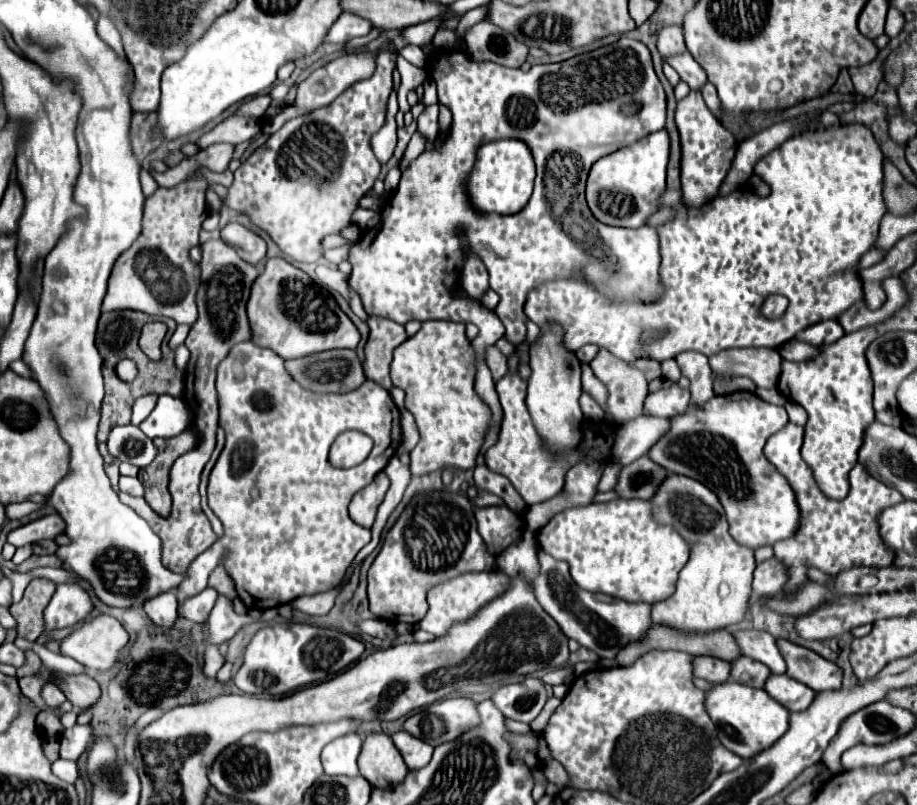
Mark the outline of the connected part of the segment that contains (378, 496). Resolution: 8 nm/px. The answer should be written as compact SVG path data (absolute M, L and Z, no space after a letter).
M380 472L366 488L362 488L360 492L354 494L354 498L350 502L350 518L364 528L372 528L376 510L378 510L380 502L384 500L388 486L390 486L388 476L384 472Z

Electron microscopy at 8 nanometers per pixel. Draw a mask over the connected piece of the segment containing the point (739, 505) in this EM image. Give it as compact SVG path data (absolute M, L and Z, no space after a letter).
M754 392L714 396L702 406L690 404L688 412L670 418L670 430L650 448L648 456L672 474L682 474L710 488L728 518L736 542L758 548L790 538L798 528L798 508L790 484L766 460L762 448L770 434L788 424L782 406L760 400Z

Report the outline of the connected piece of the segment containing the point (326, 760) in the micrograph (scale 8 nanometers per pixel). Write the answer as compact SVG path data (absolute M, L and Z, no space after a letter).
M344 734L322 750L322 766L328 776L358 776L358 754L362 748L362 738L358 734Z

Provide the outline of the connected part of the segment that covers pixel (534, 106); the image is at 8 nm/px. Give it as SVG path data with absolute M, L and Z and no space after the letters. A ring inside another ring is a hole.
M620 38L614 46L604 46L604 48L598 48L594 52L588 52L584 56L574 56L570 60L564 60L564 62L558 62L558 64L536 64L532 66L528 72L522 72L522 70L514 70L514 68L506 68L506 66L498 66L494 62L468 62L468 56L464 52L444 52L444 54L438 54L436 58L432 58L428 62L430 66L430 76L436 80L436 86L438 86L438 100L440 104L448 106L452 110L452 130L450 130L450 136L446 140L446 144L440 148L440 150L424 151L424 154L420 154L408 168L408 172L402 176L400 180L400 186L398 190L394 192L394 196L390 198L390 204L384 208L384 214L382 214L382 224L380 228L376 230L378 234L374 236L372 244L368 246L362 246L362 240L350 248L350 256L348 256L348 262L352 264L352 274L348 278L348 284L352 290L356 290L360 294L360 300L362 300L362 306L366 310L366 314L374 314L374 316L384 316L384 318L390 318L398 324L406 324L408 320L450 320L450 322L472 322L480 328L478 336L472 340L472 346L474 346L474 352L476 352L476 392L480 394L482 400L486 400L486 404L492 408L492 414L494 414L494 420L492 420L492 426L486 434L486 442L482 446L482 454L498 440L496 436L496 422L500 420L502 416L502 408L500 408L500 400L498 400L498 394L496 394L496 388L494 388L494 380L492 380L492 374L490 374L490 368L486 366L486 358L484 358L484 352L490 344L496 344L504 332L506 332L506 340L510 340L512 344L522 344L526 340L526 314L524 314L524 304L526 304L526 298L528 298L528 292L532 292L534 288L538 288L540 284L544 282L550 282L550 280L560 280L562 276L568 278L572 272L580 272L586 280L590 280L590 284L594 284L594 288L598 292L602 292L610 302L630 302L630 300L642 300L642 302L656 302L658 296L662 296L664 288L662 288L662 282L660 282L660 276L658 276L658 268L660 268L660 242L658 242L658 232L654 226L642 226L638 230L630 230L630 228L614 228L614 226L606 226L602 222L598 222L588 204L586 204L586 198L584 198L584 186L586 186L586 178L588 178L588 172L590 172L590 166L600 160L602 156L606 154L612 154L616 150L620 150L622 146L628 146L628 144L634 144L636 140L652 134L652 132L658 132L664 128L664 122L666 122L666 94L664 94L664 88L652 68L652 58L650 58L650 50L638 42L638 40L632 40L632 38ZM502 138L518 138L522 140L530 152L532 152L532 158L534 158L534 164L536 164L536 180L534 180L534 192L528 200L528 204L518 212L518 214L510 214L510 216L502 216L502 214L482 214L478 210L474 210L474 206L470 204L470 196L468 196L468 176L472 172L472 166L476 162L476 152L482 144L488 144L488 142L494 142L494 140L502 140ZM456 226L464 226L466 228L466 238L468 238L468 244L470 248L482 258L482 262L486 264L488 272L490 272L490 288L496 290L496 294L500 296L500 302L498 302L498 316L488 310L486 306L482 306L480 302L476 300L460 300L460 298L454 298L450 294L450 285L455 283L450 278L457 278L460 276L460 268L464 265L464 255L462 254L462 242L458 240L456 236Z

